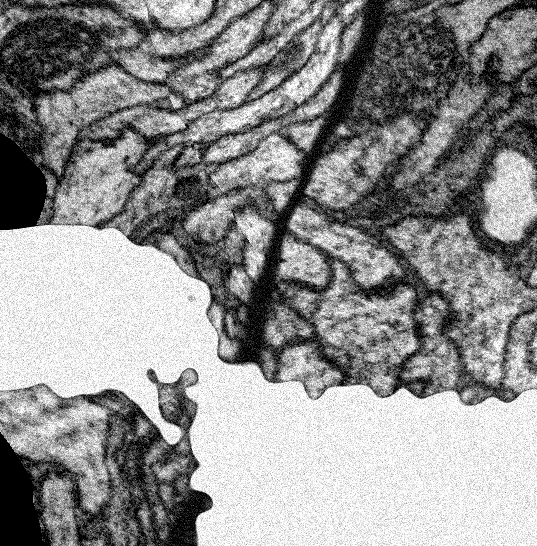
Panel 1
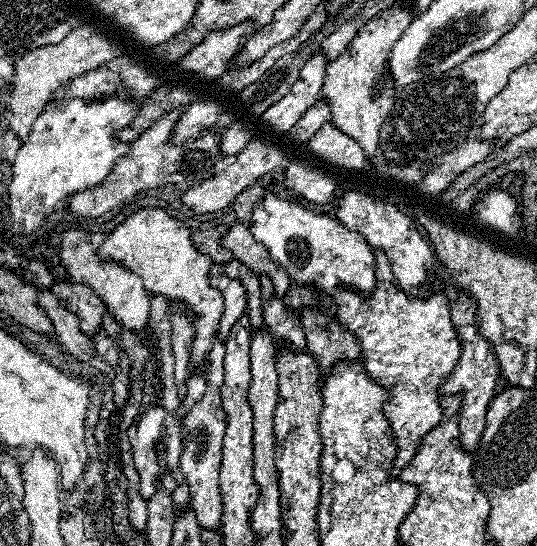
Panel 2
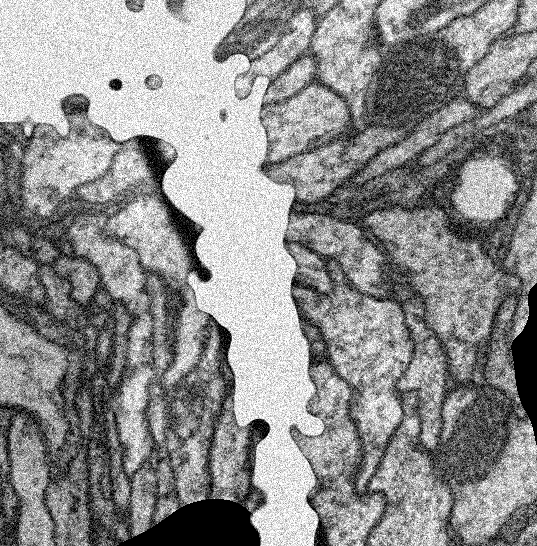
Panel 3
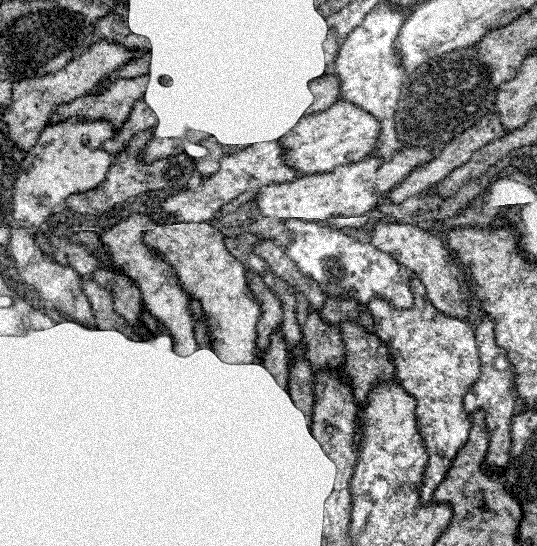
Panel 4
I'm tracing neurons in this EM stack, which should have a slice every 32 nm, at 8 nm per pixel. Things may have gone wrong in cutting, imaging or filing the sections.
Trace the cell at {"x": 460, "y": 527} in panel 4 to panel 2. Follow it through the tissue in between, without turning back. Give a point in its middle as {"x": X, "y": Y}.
{"x": 447, "y": 533}

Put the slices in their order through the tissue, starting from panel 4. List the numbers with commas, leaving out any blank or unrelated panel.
4, 3, 2, 1

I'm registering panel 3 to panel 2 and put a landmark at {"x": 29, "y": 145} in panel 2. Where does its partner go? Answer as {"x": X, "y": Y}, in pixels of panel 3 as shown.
{"x": 35, "y": 145}

